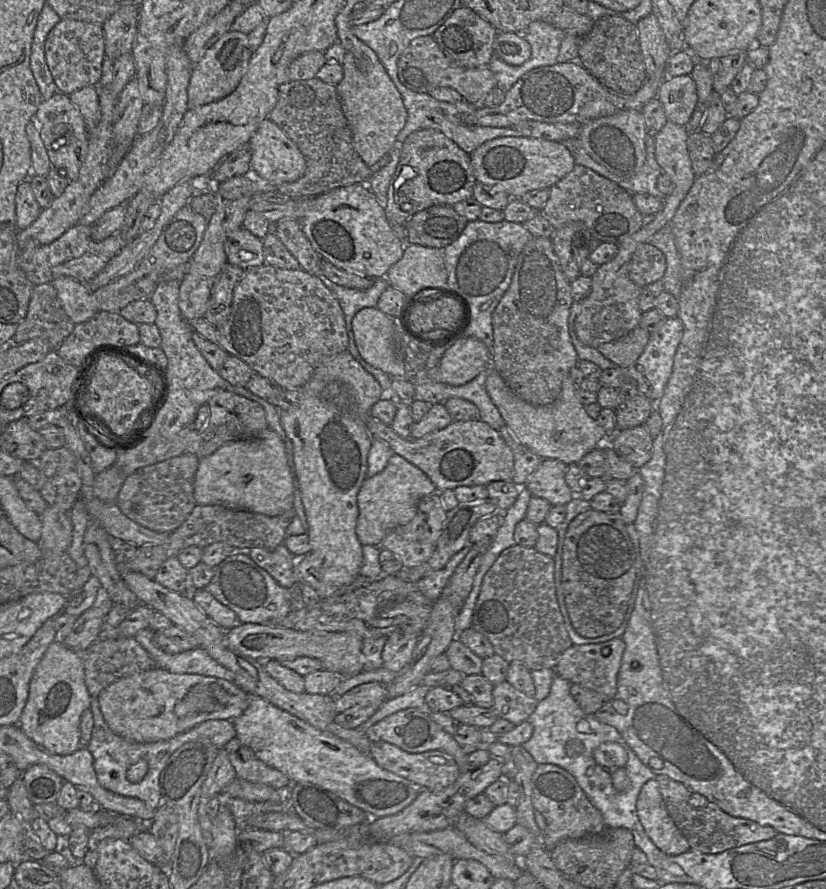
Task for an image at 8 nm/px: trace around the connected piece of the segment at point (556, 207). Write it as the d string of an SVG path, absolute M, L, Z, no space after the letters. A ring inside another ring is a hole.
M575 164L571 172L549 188L549 198L540 213L555 230L580 221L595 240L618 246L643 226L644 216L636 208L632 196L615 182Z

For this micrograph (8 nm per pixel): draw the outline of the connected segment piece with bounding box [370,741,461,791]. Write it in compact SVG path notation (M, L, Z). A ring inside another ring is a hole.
M376 741L371 744L370 756L381 768L411 781L421 790L441 790L453 784L461 774L454 757L441 750L409 753L388 742Z

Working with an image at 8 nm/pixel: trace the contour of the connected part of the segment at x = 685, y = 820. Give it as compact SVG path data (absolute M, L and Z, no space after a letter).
M656 775L655 780L658 782L666 809L675 825L687 838L690 850L717 854L749 843L769 840L778 834L771 826L762 826L755 821L727 814L701 794L689 790L682 783L667 776Z

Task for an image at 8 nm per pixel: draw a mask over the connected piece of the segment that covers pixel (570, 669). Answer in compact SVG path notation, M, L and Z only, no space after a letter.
M613 638L598 644L572 645L563 653L554 671L556 676L603 695L605 702L610 701L617 693L618 675L624 652L625 642L622 638Z

